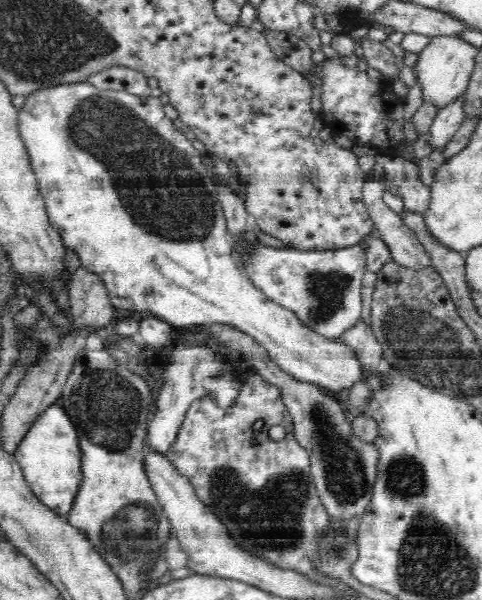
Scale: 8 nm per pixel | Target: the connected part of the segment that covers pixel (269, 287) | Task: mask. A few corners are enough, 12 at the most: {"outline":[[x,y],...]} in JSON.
{"outline":[[213,183],[243,272],[312,331],[361,319],[367,249],[255,243],[232,184]]}

